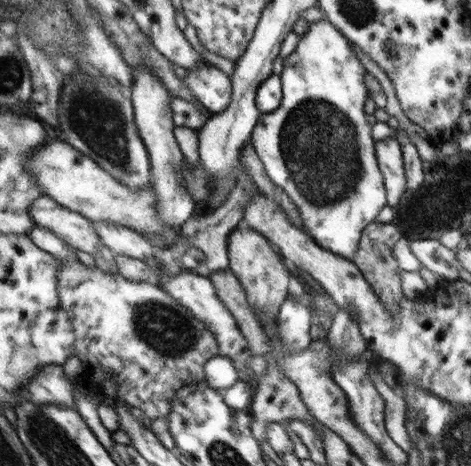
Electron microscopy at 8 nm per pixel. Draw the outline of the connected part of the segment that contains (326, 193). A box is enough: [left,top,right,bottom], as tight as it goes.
[250,17,387,261]

